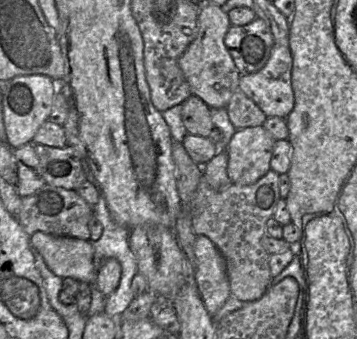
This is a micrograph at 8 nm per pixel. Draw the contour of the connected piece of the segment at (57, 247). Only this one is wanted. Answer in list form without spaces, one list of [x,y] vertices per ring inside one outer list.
[[[36,232],[30,236],[30,242],[56,276],[73,278],[89,285],[95,283],[98,266],[94,262],[94,249],[90,240]]]

